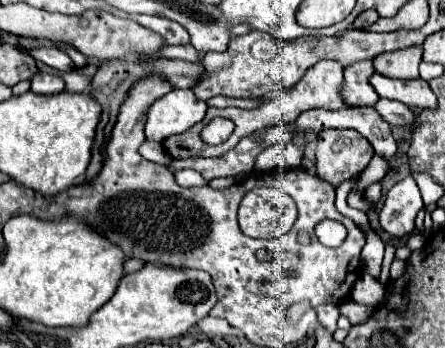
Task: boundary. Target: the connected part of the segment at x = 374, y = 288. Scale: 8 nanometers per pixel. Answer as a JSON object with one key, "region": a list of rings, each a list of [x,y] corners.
{"region":[[[361,273],[361,277],[355,281],[353,291],[351,291],[351,299],[359,305],[367,305],[367,307],[377,307],[385,297],[385,285],[381,285],[375,277],[371,277],[369,273]]]}

